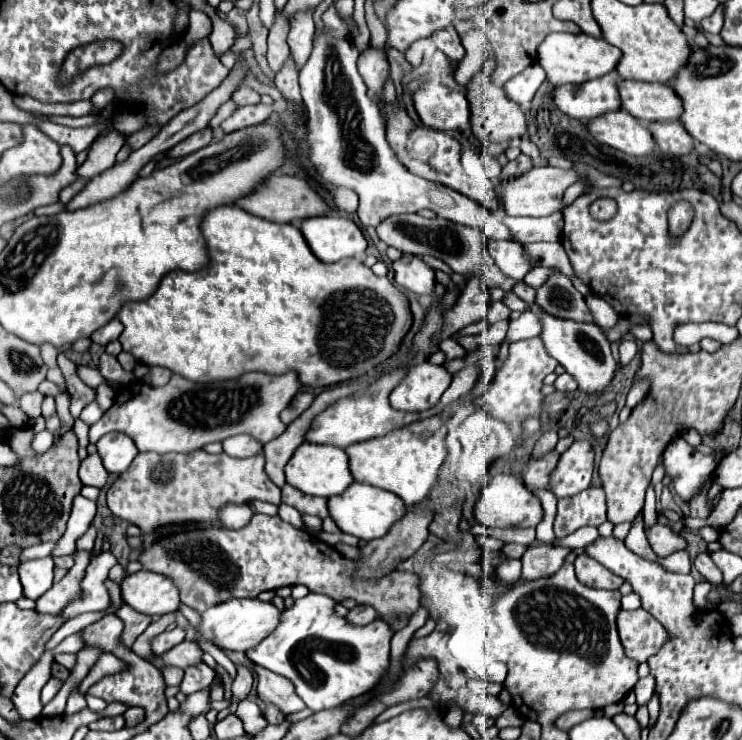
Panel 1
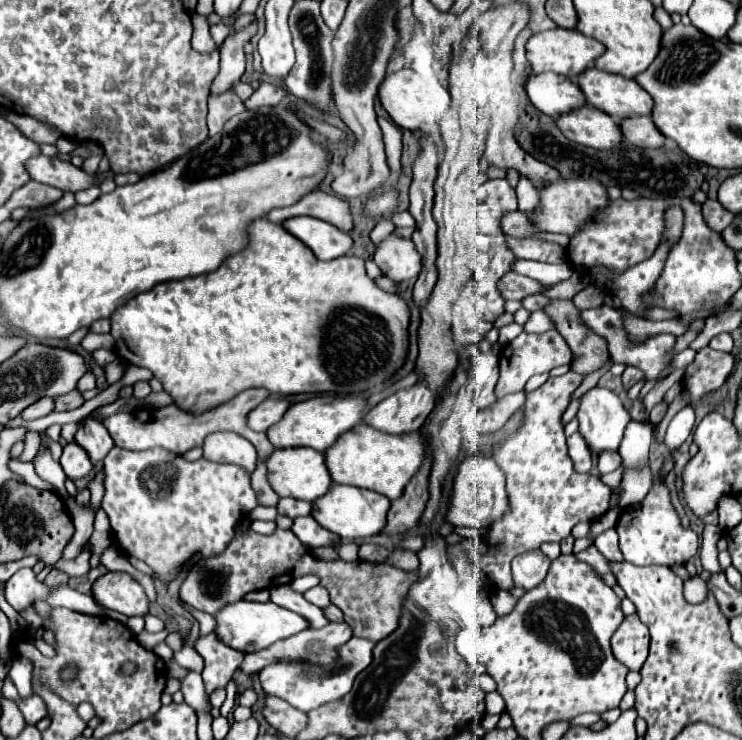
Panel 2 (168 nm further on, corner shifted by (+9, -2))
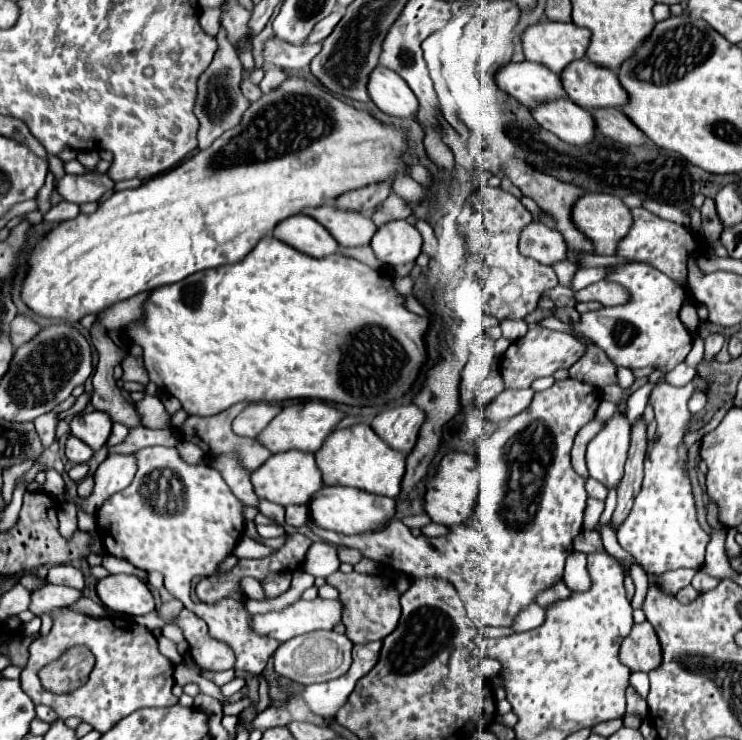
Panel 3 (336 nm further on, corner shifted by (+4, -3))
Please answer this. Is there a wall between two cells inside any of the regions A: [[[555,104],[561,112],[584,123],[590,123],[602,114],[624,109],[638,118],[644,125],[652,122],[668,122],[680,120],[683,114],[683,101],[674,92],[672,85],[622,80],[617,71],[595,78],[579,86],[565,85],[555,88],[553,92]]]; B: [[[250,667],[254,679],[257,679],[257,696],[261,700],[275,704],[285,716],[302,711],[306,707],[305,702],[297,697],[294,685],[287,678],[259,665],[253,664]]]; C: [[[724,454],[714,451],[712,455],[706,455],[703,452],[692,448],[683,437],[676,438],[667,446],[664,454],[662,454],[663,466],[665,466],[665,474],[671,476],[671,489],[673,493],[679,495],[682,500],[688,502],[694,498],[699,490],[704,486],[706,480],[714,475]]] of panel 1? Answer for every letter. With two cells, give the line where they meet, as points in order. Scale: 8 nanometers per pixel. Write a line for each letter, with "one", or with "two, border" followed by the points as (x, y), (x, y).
A: two, border (620, 79), (617, 88), (622, 108)
B: one
C: one

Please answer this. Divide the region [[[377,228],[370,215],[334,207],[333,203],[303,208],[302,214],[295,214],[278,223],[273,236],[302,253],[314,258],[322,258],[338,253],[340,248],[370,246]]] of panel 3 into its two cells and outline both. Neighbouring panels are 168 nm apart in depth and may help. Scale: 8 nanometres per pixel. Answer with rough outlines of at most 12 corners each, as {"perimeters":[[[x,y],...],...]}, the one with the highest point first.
{"perimeters":[[[333,203],[303,208],[340,248],[370,246],[378,228],[370,215]],[[295,214],[273,236],[302,253],[338,253],[338,240],[313,217]]]}

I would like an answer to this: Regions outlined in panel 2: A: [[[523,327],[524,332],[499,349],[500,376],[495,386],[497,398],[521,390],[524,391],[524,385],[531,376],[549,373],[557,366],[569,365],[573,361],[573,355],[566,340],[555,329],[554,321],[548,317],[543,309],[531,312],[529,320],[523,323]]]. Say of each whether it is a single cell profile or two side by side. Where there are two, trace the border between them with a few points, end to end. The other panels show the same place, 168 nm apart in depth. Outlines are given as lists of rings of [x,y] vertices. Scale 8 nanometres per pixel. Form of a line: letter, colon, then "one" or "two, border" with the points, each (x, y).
A: two, border (555, 329), (541, 332), (524, 331)

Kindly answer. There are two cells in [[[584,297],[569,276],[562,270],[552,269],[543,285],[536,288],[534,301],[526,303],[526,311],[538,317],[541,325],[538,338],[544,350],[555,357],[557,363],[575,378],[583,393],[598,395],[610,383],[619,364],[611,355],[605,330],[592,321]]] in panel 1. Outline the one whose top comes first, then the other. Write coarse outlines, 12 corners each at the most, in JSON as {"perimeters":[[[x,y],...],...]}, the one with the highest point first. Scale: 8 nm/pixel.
{"perimeters":[[[562,270],[536,288],[545,312],[591,322],[586,300]],[[545,312],[544,350],[583,393],[598,395],[619,364],[603,329]]]}

